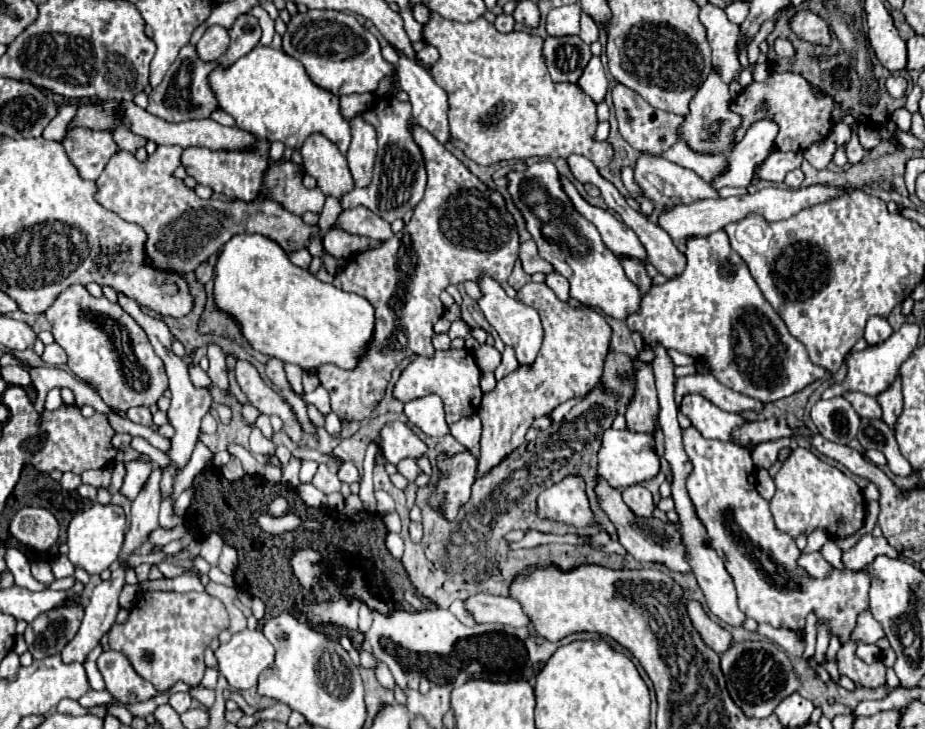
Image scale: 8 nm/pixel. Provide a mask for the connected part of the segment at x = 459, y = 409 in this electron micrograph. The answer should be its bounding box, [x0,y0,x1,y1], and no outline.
[393,348,483,424]

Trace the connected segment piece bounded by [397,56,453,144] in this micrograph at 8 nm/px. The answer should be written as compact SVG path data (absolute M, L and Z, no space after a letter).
M401 56L397 82L399 88L409 94L409 102L413 106L415 122L433 134L441 144L451 142L449 122L447 122L447 94L433 80L433 76L415 64L413 60Z

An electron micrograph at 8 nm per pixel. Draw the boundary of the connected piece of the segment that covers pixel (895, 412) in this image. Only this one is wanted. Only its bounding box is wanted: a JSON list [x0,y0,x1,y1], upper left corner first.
[877,376,903,428]

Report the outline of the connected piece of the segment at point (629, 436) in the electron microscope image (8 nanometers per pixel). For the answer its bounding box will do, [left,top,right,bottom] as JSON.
[597,430,659,488]

